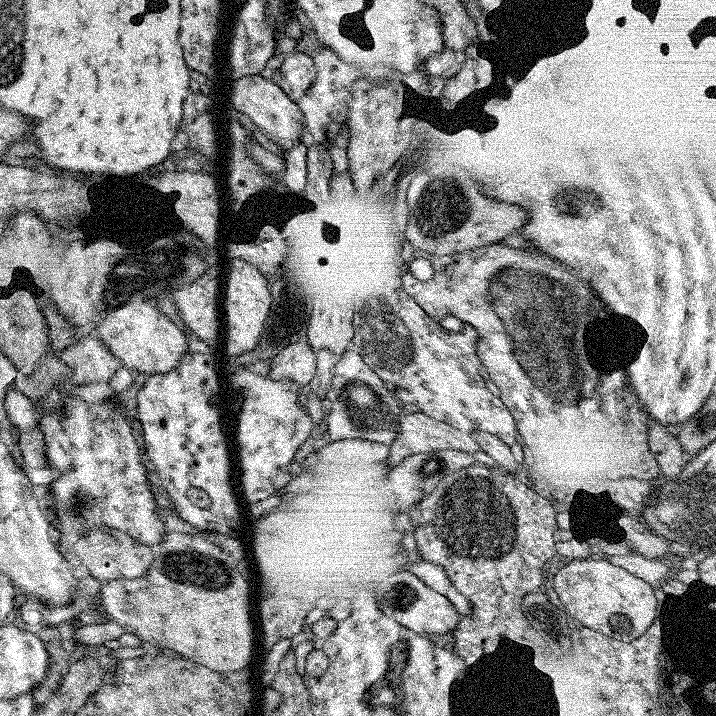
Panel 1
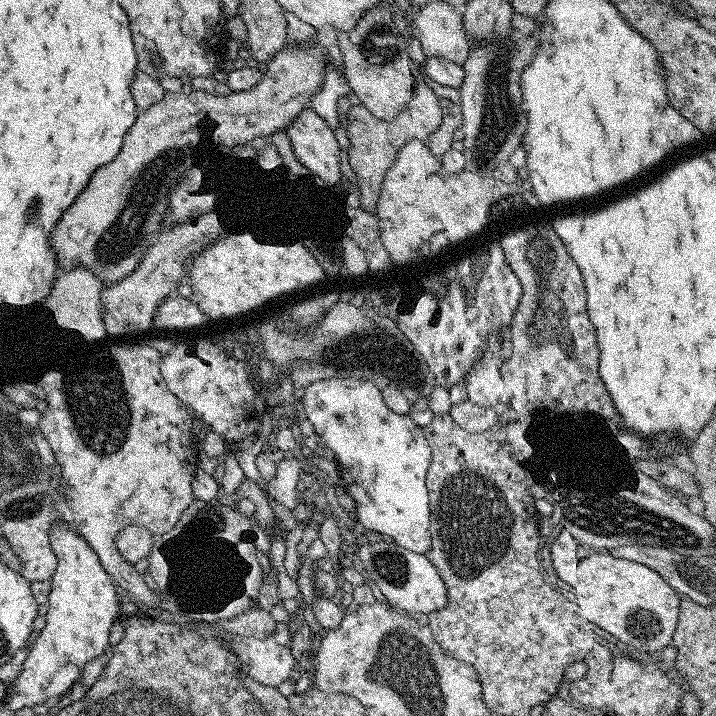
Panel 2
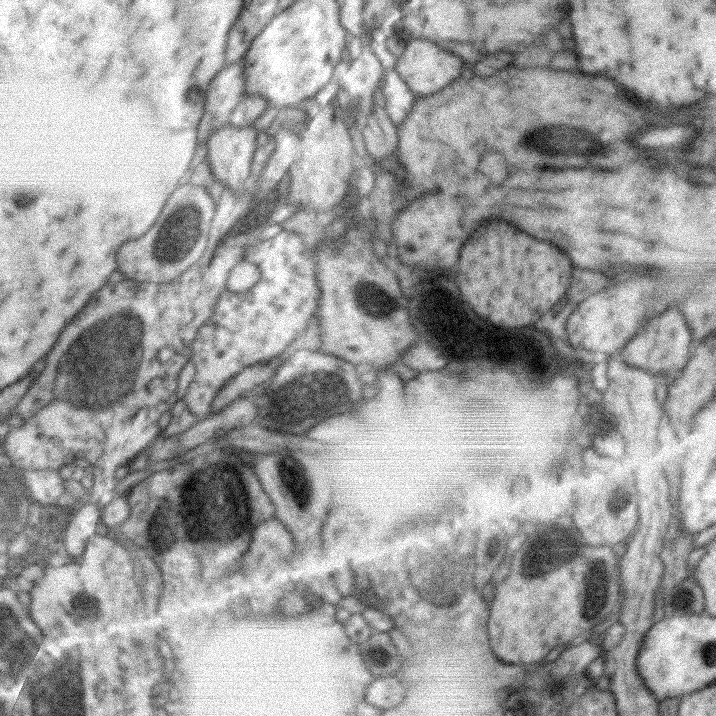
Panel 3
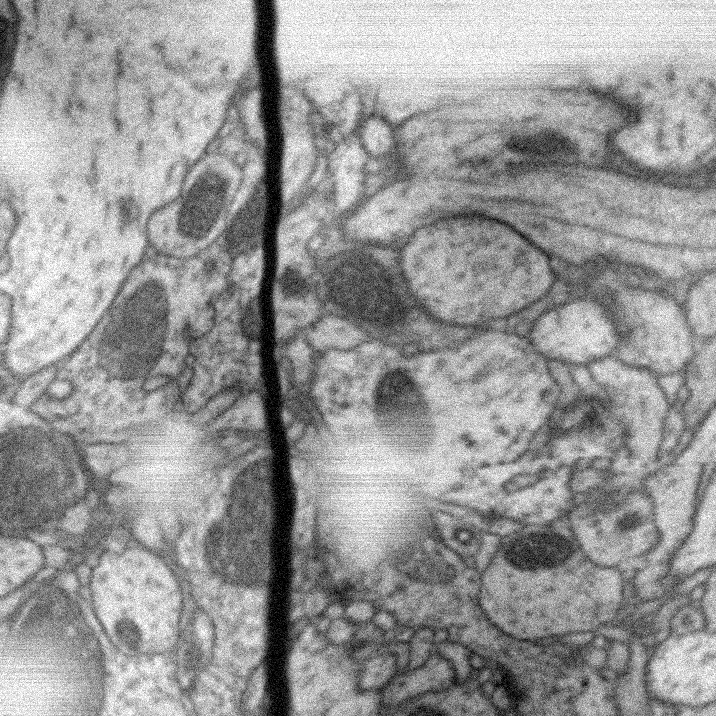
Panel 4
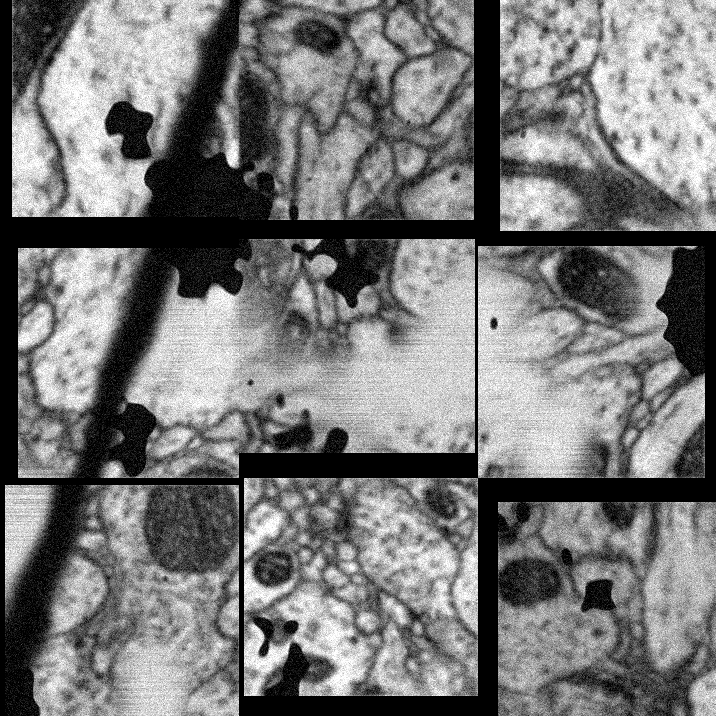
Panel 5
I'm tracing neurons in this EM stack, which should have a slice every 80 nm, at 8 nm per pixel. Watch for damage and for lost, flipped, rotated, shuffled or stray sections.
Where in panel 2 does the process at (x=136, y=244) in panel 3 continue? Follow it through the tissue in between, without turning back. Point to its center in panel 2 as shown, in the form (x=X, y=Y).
(x=458, y=221)

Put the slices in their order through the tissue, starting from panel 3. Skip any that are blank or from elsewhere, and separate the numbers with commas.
3, 4, 1, 5, 2

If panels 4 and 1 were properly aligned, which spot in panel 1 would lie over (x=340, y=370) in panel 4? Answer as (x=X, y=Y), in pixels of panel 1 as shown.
(x=275, y=412)

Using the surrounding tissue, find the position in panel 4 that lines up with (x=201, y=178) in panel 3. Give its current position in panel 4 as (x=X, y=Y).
(x=225, y=153)

